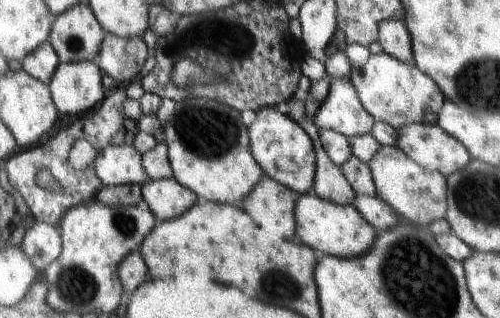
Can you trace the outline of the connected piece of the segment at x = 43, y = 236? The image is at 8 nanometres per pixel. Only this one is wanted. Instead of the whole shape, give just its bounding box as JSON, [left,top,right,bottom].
[20,221,62,272]

